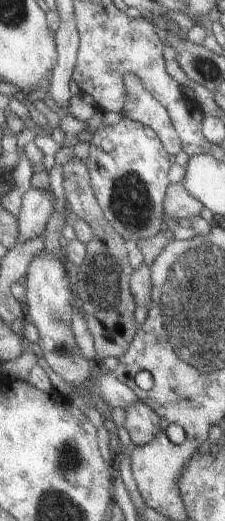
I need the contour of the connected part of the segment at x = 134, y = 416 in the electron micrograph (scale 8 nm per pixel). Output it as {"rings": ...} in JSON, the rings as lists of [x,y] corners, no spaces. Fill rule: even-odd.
{"rings":[[[140,400],[135,401],[133,405],[129,405],[126,412],[127,415],[125,415],[124,428],[127,430],[127,432],[129,432],[133,446],[143,446],[149,444],[161,429],[159,417],[157,417],[155,412],[153,412],[145,403],[142,403]]]}

